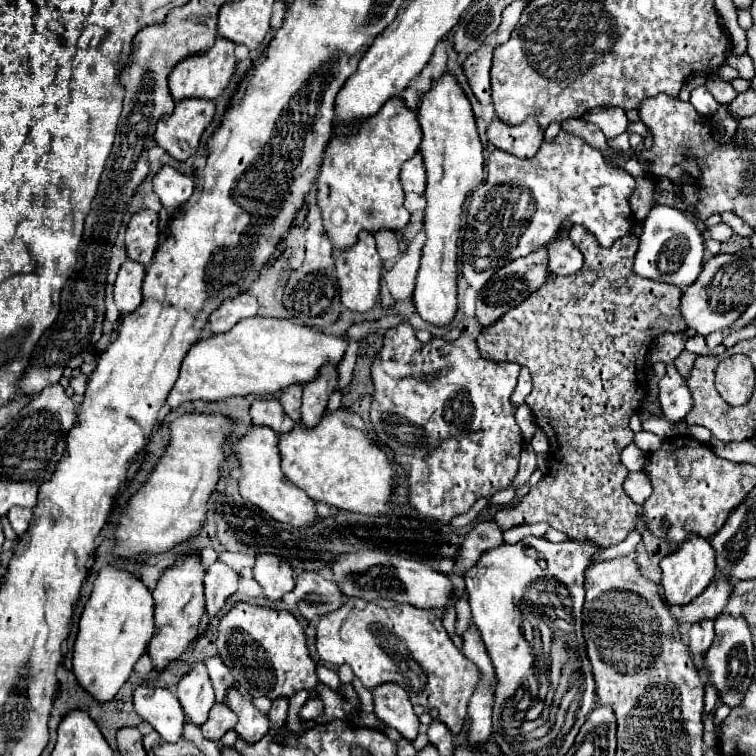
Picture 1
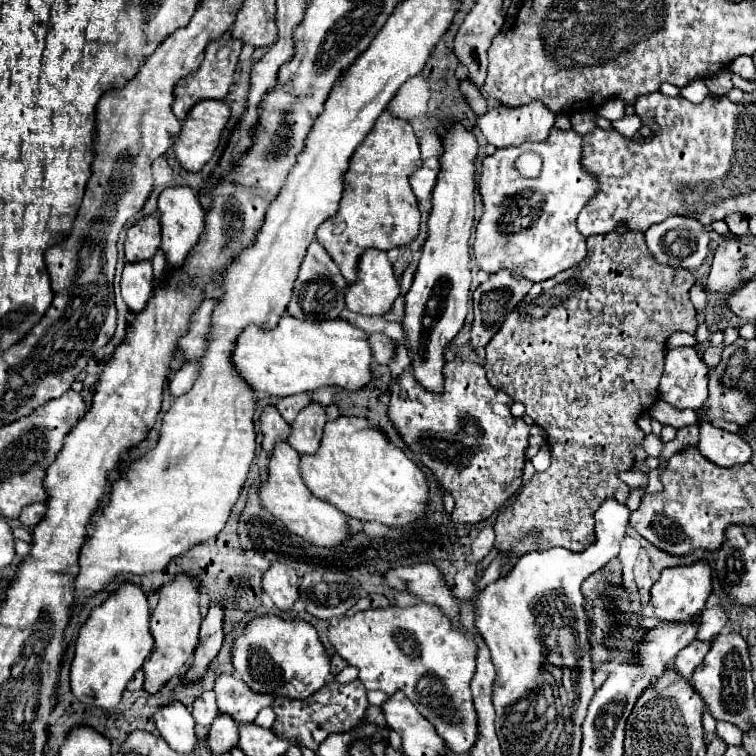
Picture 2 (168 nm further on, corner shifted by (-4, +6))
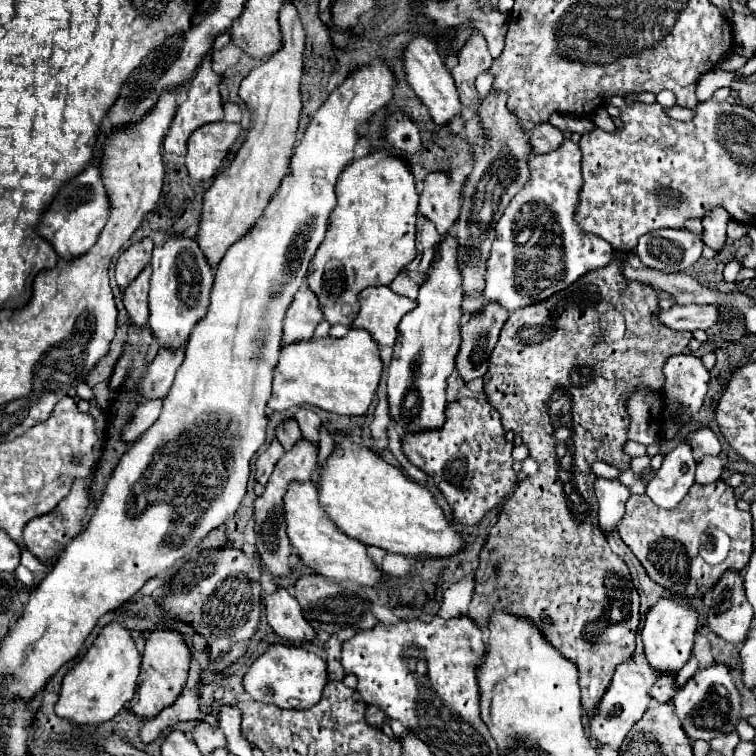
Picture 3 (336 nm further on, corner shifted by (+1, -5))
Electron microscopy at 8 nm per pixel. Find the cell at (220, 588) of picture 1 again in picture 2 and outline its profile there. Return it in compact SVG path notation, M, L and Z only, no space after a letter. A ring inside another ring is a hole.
M219 601L211 603L201 623L199 645L195 649L195 661L191 663L187 671L187 679L197 681L205 673L211 659L219 653L221 643L223 643L223 615L225 615L225 605Z

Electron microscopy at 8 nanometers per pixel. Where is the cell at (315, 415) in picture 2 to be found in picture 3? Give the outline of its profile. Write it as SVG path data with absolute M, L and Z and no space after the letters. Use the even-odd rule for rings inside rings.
M300 440L290 452L284 452L282 460L276 464L264 494L258 496L254 500L254 530L256 530L256 550L260 554L262 564L270 570L270 574L274 578L282 578L282 576L290 576L292 572L292 564L290 564L290 556L292 552L292 544L290 538L286 534L286 520L284 520L284 494L288 490L288 486L292 482L306 482L310 480L310 474L316 468L316 458L318 458L318 448L314 444L310 444L308 440Z

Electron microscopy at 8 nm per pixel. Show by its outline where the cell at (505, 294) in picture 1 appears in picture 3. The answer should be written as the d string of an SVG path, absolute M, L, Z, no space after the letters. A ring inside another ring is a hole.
M488 302L480 316L472 316L468 320L468 324L462 326L462 344L460 344L460 352L456 356L456 370L464 382L470 382L474 378L482 378L486 374L490 352L494 350L494 346L498 342L498 334L500 334L506 320L508 320L508 312L502 310L500 304Z

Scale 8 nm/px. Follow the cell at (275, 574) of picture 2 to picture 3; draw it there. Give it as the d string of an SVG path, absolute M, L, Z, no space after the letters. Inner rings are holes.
M278 588L272 596L266 596L264 604L268 624L280 638L292 644L306 644L316 638L316 632L306 622L298 600L284 588Z

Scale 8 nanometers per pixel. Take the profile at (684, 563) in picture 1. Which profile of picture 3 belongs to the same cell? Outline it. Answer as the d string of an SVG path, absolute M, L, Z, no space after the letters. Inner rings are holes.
M662 598L658 604L646 614L644 628L642 628L642 642L644 642L644 656L652 670L660 674L676 674L688 662L694 636L696 636L698 614L688 604L678 604L674 600Z

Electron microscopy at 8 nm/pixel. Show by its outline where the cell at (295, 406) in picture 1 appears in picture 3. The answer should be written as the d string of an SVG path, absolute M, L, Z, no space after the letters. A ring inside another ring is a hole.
M286 420L276 428L276 438L284 446L284 450L290 450L296 442L300 442L304 436L296 424L296 420Z

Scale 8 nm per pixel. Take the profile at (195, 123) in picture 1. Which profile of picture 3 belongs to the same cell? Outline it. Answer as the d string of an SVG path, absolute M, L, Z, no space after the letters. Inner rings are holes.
M214 122L198 128L188 140L186 168L192 180L210 180L242 134L240 124Z

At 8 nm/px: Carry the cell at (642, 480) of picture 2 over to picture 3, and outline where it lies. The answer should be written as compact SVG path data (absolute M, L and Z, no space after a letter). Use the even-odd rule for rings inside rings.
M592 462L592 470L596 476L608 476L608 478L618 478L620 476L620 470L606 464L606 462Z

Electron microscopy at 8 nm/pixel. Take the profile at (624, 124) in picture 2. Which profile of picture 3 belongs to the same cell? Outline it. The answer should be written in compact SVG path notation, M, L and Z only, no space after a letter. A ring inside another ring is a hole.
M600 106L600 108L594 112L592 120L594 120L594 124L596 124L598 128L602 128L602 130L606 130L606 132L614 132L614 130L616 130L616 126L612 124L612 118L610 118L610 114L606 112L604 106Z

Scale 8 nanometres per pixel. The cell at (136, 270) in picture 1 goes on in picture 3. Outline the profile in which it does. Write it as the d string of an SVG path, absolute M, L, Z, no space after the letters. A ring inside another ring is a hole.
M146 266L138 278L124 290L124 306L128 310L128 316L134 324L142 326L148 320L150 308L148 308L148 284L150 284L150 266Z

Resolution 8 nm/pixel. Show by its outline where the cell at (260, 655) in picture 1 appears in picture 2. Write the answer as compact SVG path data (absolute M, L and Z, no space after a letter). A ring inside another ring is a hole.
M277 615L253 617L233 641L233 667L237 675L255 691L305 699L319 691L331 677L329 657L315 627L303 619L283 619Z

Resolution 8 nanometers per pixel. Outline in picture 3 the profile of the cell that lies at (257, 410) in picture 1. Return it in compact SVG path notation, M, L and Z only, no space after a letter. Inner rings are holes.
M274 440L274 442L266 448L266 452L264 452L262 456L258 456L258 460L256 460L256 482L258 482L258 484L264 486L264 484L268 482L274 466L276 466L276 462L280 460L282 454L284 454L282 444L278 444L278 440Z

